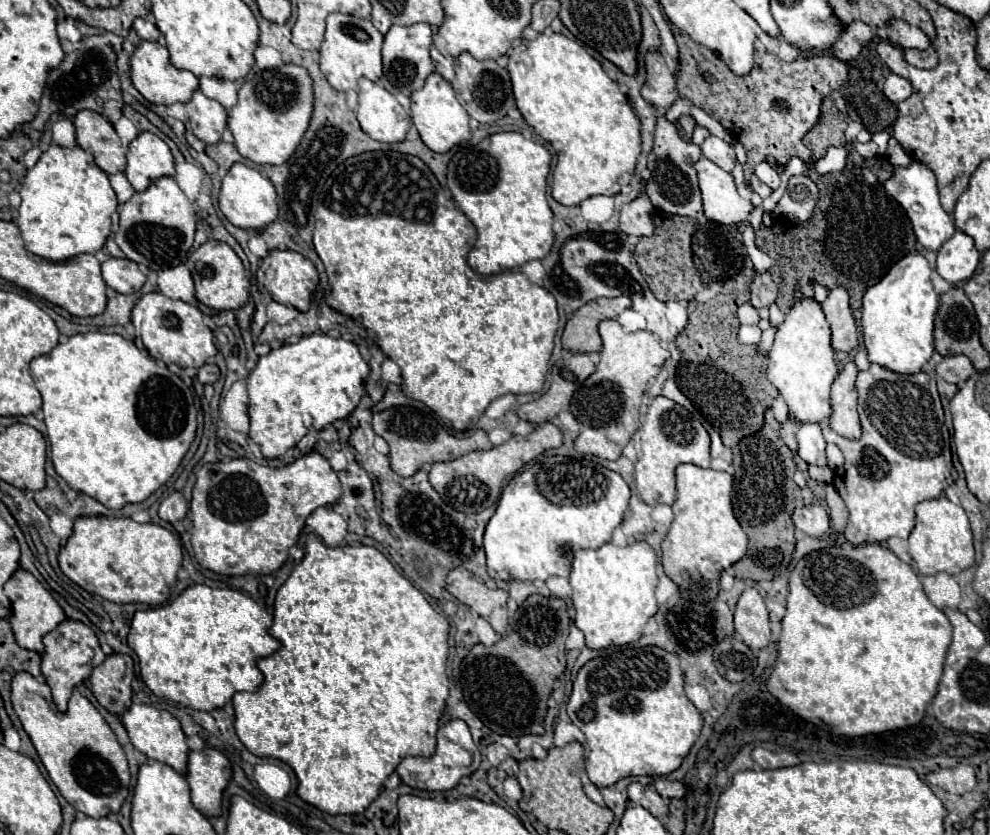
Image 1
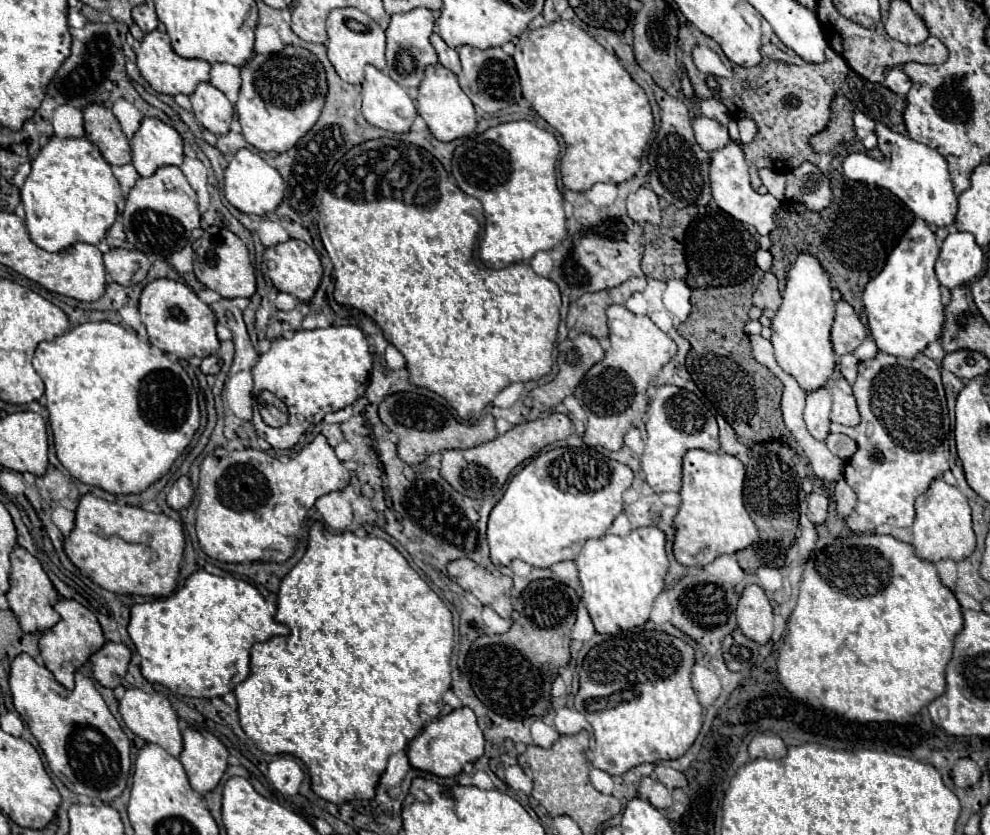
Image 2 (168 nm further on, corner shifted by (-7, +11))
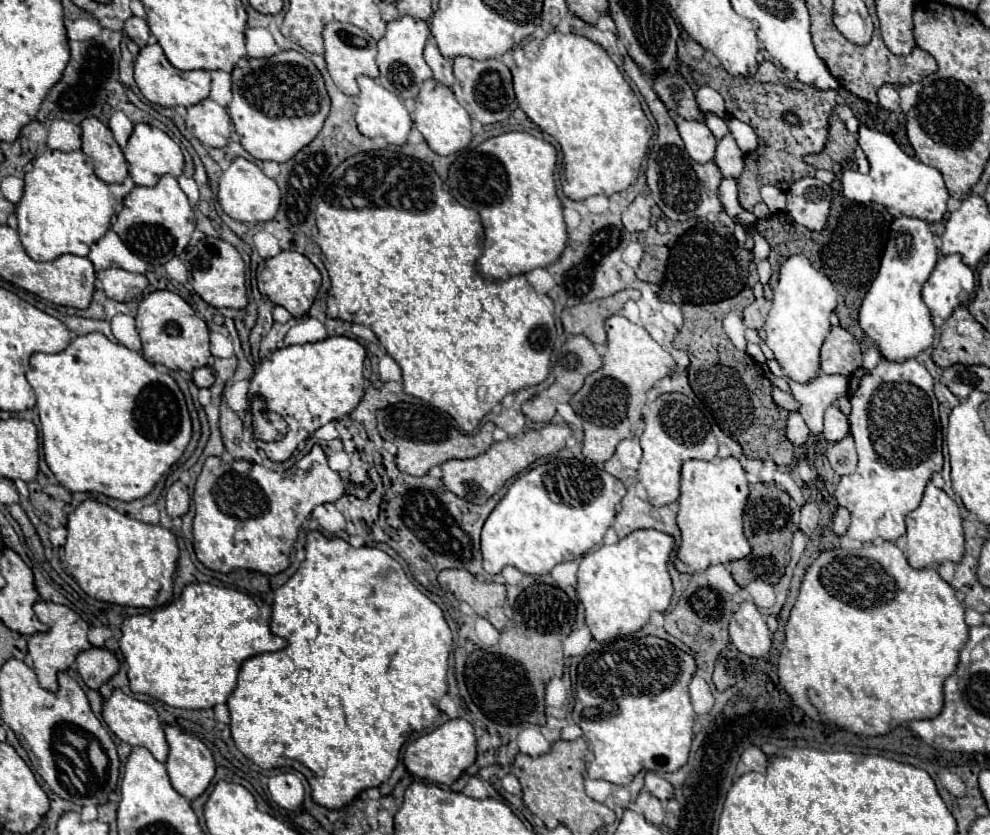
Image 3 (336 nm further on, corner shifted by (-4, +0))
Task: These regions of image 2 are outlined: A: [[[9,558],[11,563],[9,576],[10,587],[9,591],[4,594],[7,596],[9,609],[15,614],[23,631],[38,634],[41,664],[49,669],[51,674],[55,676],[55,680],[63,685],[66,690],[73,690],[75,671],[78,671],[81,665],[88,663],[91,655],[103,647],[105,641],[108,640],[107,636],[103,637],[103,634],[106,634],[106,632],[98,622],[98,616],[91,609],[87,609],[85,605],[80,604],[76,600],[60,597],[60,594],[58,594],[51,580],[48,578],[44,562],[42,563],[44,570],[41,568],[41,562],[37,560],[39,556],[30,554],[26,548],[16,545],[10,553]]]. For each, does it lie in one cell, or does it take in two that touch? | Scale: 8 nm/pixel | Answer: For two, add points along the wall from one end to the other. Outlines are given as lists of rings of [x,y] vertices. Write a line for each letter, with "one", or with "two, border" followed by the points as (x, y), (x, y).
A: two, border (60, 597), (52, 605), (59, 619), (38, 634)

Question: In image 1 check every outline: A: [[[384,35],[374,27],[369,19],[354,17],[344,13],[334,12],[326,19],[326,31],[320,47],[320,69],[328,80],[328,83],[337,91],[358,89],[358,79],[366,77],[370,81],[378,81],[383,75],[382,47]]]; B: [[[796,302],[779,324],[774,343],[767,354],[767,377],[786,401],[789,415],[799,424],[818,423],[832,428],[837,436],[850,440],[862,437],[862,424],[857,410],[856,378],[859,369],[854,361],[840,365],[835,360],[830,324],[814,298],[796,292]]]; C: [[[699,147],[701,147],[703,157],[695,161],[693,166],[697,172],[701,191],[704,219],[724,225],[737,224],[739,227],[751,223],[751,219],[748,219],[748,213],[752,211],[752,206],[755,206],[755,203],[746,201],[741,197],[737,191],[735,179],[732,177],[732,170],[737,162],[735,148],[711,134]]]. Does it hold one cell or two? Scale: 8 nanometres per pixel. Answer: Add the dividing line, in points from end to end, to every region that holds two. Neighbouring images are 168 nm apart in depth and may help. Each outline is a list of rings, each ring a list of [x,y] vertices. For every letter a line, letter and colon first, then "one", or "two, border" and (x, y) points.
A: one
B: two, border (840, 365), (838, 374), (830, 386), (832, 412), (827, 423)
C: two, border (703, 157), (706, 156), (731, 174)

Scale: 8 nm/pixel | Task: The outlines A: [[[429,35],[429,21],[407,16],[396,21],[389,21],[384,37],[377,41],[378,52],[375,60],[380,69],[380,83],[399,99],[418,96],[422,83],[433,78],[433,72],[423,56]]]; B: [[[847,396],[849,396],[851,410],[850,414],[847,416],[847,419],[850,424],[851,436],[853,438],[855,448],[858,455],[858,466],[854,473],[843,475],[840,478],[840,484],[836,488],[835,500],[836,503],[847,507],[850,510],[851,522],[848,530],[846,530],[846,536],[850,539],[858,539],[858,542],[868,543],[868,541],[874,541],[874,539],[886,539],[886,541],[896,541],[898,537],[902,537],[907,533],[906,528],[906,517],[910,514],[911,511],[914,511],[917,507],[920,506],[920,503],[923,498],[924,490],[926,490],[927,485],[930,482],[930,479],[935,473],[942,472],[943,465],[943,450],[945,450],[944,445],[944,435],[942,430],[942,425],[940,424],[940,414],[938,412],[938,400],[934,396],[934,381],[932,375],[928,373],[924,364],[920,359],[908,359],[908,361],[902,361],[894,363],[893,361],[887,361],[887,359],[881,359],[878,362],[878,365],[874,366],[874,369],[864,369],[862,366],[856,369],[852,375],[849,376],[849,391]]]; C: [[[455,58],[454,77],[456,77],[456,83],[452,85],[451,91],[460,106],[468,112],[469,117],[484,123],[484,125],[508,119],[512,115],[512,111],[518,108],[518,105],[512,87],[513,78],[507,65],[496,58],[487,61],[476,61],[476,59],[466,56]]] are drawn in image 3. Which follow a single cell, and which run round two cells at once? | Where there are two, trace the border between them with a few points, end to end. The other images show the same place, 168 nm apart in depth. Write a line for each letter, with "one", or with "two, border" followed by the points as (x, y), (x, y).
A: one
B: one
C: one

